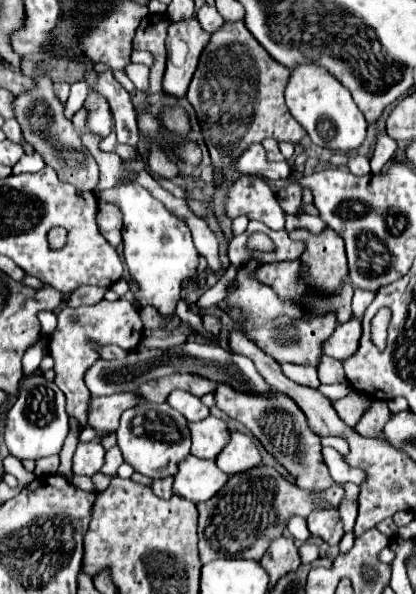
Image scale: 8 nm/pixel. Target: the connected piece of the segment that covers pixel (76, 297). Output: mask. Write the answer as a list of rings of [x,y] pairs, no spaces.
[[[81,286],[71,293],[66,305],[77,308],[81,305],[93,305],[100,302],[109,287]]]

